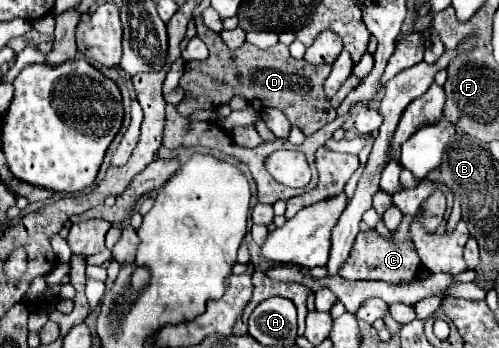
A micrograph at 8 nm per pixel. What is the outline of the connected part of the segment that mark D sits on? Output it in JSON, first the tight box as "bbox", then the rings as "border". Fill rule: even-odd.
{"bbox":[176,16,336,136],"border":[[[196,16],[194,20],[198,28],[198,38],[208,46],[210,56],[204,62],[186,62],[184,76],[180,78],[180,86],[184,88],[186,96],[176,106],[178,114],[190,116],[196,110],[216,110],[228,104],[234,96],[240,96],[248,104],[252,104],[252,108],[256,108],[258,112],[264,108],[282,110],[290,120],[290,124],[300,128],[304,136],[314,134],[318,128],[336,118],[336,110],[324,98],[322,88],[324,80],[330,74],[328,64],[312,66],[304,60],[294,60],[288,52],[288,46],[282,42],[278,42],[268,50],[260,50],[244,42],[240,48],[230,52],[228,46],[222,42],[220,34],[206,28],[200,16]]]}

